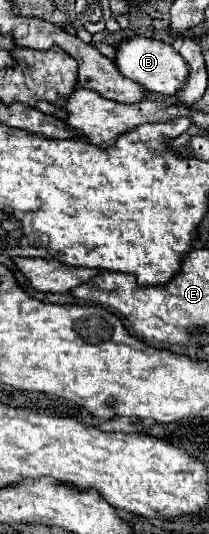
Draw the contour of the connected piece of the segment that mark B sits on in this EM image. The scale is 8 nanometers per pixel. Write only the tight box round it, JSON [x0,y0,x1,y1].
[117,37,189,97]

